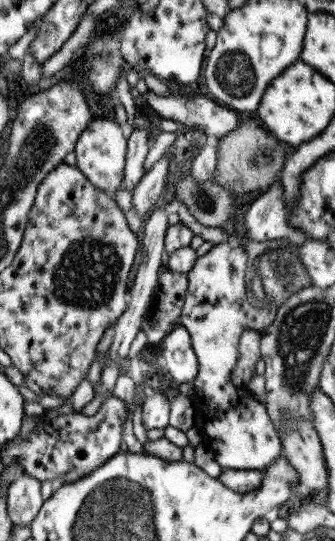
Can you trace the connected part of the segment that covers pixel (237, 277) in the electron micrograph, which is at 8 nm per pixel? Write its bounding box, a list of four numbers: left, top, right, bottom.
[178,242,281,471]

